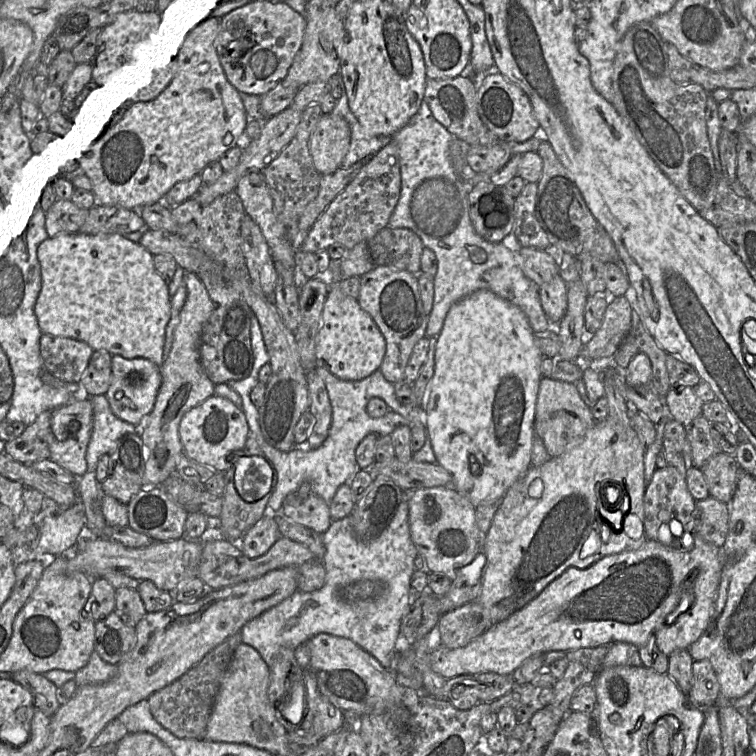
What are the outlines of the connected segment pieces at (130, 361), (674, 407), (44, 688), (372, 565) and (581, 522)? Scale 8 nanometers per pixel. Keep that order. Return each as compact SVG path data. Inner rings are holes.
M108 352L107 376L101 393L108 411L117 418L137 425L149 407L160 384L160 363L151 362L140 355L123 356Z
M693 387L670 388L663 401L670 418L682 425L687 425L702 415L704 402L697 396Z
M28 670L11 673L11 678L27 689L33 696L33 705L48 717L51 717L60 706L60 693L42 674Z
M402 499L389 525L374 540L360 540L353 531L349 515L333 520L322 534L322 541L325 552L320 561L326 571L323 587L312 592L296 591L248 621L240 630L241 642L257 650L270 667L280 648L296 649L315 635L330 634L353 641L392 671L400 628L413 601L410 579L416 570L414 559L418 555L409 528L408 500ZM359 580L380 582L378 595L355 603L342 600L340 588Z
M609 420L597 421L592 428L590 428L584 436L571 447L569 447L563 454L557 457L551 457L540 466L531 466L525 474L522 475L505 493L501 499L501 503L492 519L491 526L487 532L483 552L487 558L487 564L482 576L482 585L480 593L475 601L479 602L485 609L489 611L491 624L496 624L506 618L517 610L524 607L532 599L534 599L541 591L555 578L560 576L567 568L586 568L603 558L606 555L619 553L625 550L633 550L639 548L646 540L644 530L644 505L643 499L646 490L645 476L644 476L644 454L646 446L642 444L638 437L627 438L620 437L615 429L611 426ZM535 479L541 479L543 482L543 493L539 498L532 498L528 493L530 483ZM611 481L621 485L626 495L629 497L628 512L625 513L622 526L620 530L615 530L612 526L601 517L600 508L604 508L602 500L602 493L606 491L607 485L613 485Z

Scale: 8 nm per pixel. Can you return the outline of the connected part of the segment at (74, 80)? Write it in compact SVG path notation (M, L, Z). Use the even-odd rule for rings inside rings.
M78 64L62 91L66 102L73 103L74 107L81 109L97 89L97 84L92 79L92 66Z

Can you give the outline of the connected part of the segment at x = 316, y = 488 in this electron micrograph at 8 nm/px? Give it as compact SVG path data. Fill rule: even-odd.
M316 366L314 369L328 392L332 406L332 420L329 433L323 444L310 449L306 445L295 445L289 451L281 451L268 445L258 431L249 432L266 460L273 468L273 485L268 493L267 511L278 514L287 495L293 493L303 483L310 485L311 492L327 503L336 488L348 483L358 470L355 461L355 447L359 440L369 433L390 435L400 425L423 425L425 412L417 405L403 405L395 395L394 384L388 382L379 370L373 371L361 380L342 380L326 369ZM378 397L387 404L389 411L382 417L371 418L366 412L369 399Z

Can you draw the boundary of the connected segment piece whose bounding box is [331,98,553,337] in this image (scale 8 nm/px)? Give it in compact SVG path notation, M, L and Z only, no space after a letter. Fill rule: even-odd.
M343 98L335 102L331 112L344 118L351 131L339 165L350 164L375 153L391 138L398 147L400 192L388 226L412 230L424 247L434 252L437 260L437 271L433 278L433 305L428 315L426 337L439 334L454 303L480 289L488 289L519 307L527 316L533 332L543 332L553 327L544 314L540 298L532 294L532 283L535 282L524 274L518 252L511 251L500 242L488 242L475 232L467 199L470 183L456 173L449 156L449 146L454 136L435 119L424 98L417 113L391 137L369 135Z

